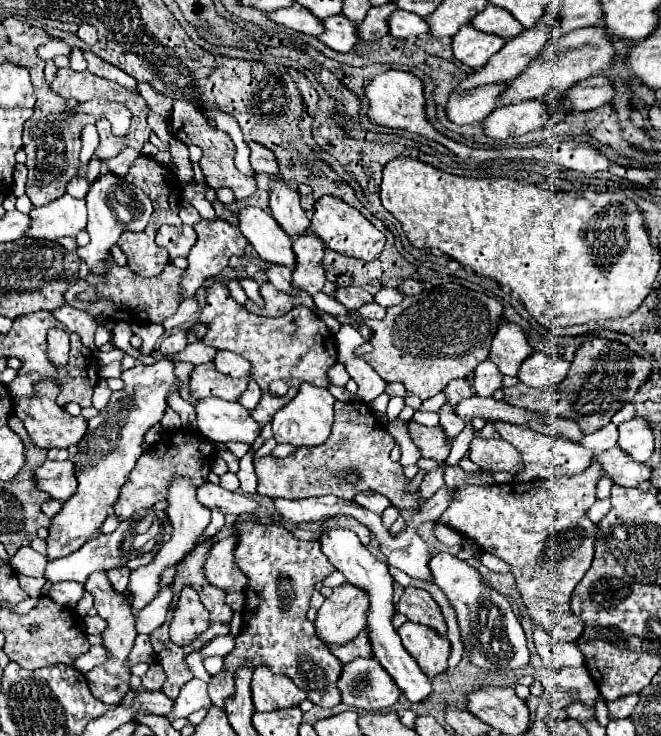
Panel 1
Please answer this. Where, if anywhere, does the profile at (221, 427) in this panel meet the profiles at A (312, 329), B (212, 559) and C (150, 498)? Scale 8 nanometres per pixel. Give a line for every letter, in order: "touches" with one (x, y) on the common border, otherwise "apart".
A: touches (254, 420)
B: apart
C: touches (205, 437)

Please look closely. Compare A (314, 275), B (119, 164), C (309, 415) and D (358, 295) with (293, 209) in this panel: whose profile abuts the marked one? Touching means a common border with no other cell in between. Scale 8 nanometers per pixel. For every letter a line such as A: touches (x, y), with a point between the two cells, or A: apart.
A: touches (301, 234)
B: apart
C: apart
D: apart

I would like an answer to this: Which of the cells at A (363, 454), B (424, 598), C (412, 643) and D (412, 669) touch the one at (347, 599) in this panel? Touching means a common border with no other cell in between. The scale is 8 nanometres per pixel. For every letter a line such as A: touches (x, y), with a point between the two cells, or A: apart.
A: apart
B: apart
C: apart
D: touches (366, 597)

